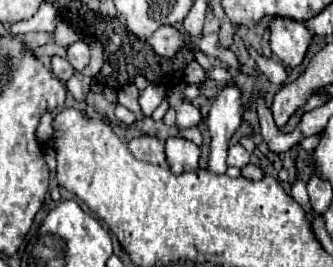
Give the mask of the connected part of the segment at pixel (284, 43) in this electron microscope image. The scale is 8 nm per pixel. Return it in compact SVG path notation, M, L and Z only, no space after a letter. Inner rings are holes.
M275 16L269 22L269 32L271 32L269 46L273 54L285 66L293 66L293 68L299 66L311 42L311 32L305 28L305 24L291 18Z

